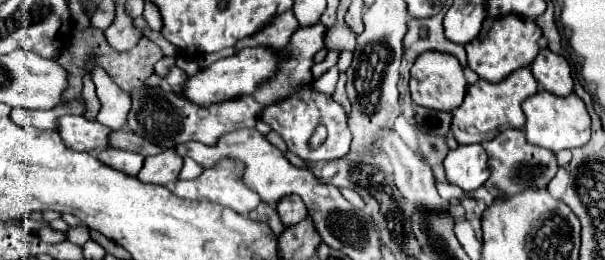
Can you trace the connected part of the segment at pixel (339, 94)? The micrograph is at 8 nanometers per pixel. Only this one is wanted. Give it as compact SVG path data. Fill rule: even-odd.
M340 74L340 80L338 80L338 84L336 84L336 90L334 90L332 98L334 98L346 112L350 112L350 102L348 102L348 98L346 98L344 84L346 84L346 74Z

